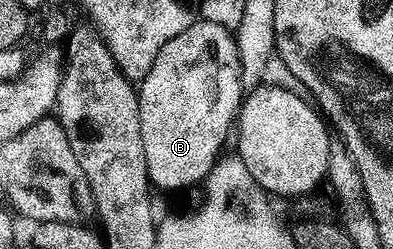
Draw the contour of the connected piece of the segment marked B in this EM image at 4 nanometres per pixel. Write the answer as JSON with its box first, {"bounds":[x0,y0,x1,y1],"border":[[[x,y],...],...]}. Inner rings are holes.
{"bounds":[139,20,243,187],"border":[[[194,20],[181,33],[175,33],[155,55],[151,71],[139,82],[139,127],[143,139],[149,178],[161,187],[185,187],[204,182],[225,148],[227,129],[234,125],[243,100],[237,38],[219,23]]]}

